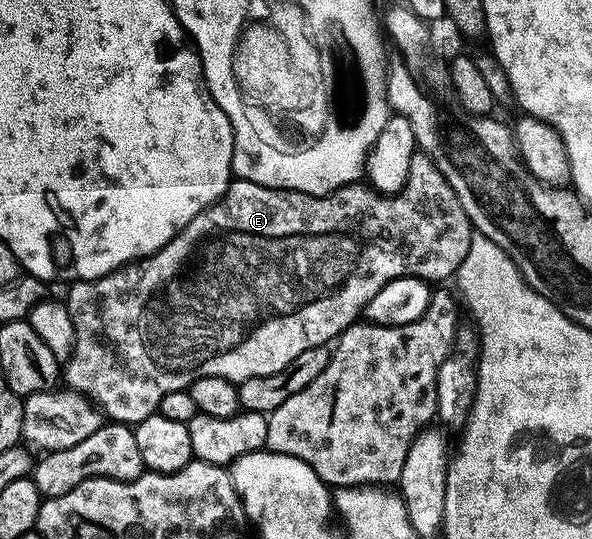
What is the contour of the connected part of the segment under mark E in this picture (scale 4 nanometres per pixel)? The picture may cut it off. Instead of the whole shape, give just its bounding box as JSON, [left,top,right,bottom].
[63,151,474,427]

